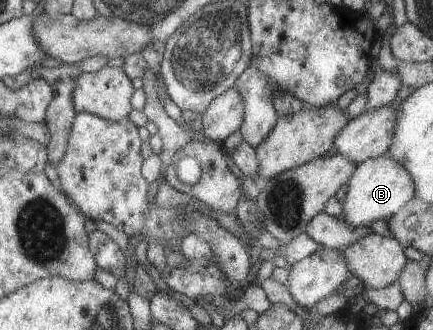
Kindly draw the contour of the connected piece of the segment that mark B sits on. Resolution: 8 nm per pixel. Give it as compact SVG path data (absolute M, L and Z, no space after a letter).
M386 152L380 156L359 162L350 175L345 202L342 206L343 218L352 228L367 226L377 219L387 219L397 214L414 195L414 180L403 164Z

